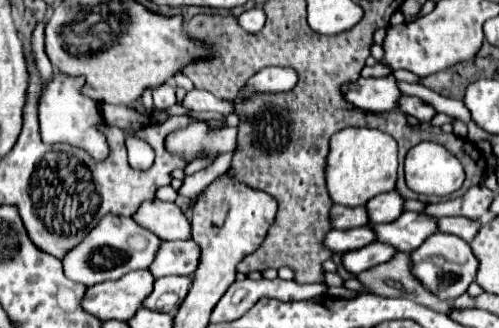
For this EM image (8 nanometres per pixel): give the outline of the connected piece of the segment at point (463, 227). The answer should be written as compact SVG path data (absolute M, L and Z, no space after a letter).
M442 217L438 221L438 227L440 227L442 233L456 235L456 237L464 239L466 243L470 243L474 239L474 235L478 233L480 223L478 221L470 221L466 217Z

